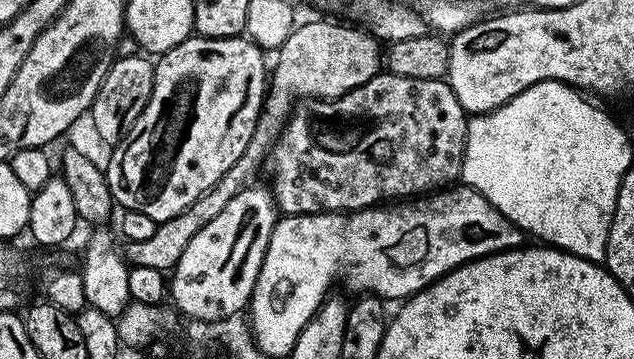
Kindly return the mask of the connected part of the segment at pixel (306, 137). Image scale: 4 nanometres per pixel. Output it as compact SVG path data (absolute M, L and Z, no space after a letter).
M390 73L374 75L363 87L345 93L339 99L308 99L296 106L283 127L269 156L269 167L273 173L271 192L275 198L276 208L286 215L314 215L322 211L336 213L350 213L362 211L364 207L374 207L384 201L403 201L408 197L419 197L424 193L440 190L454 184L460 178L463 170L463 150L467 144L468 112L463 110L461 101L447 84L446 78L442 79L414 79L413 77L397 77Z

